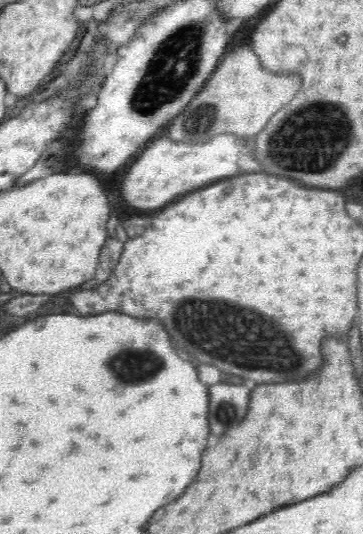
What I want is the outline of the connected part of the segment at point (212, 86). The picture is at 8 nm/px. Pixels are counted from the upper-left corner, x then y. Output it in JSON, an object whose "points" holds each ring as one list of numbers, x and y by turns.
{"points":[[249,45,237,47,231,53,224,54,222,60,217,65,217,70,213,72,207,81,207,85,189,102,189,105,181,112,181,117,177,116,170,121,169,140,173,143,205,143,215,135,221,133,235,133,236,139,251,139,257,135,269,119,283,107,287,105,295,93,301,89,300,75,273,75,273,72,266,72,266,69,258,63,257,56,254,55,253,49]]}

